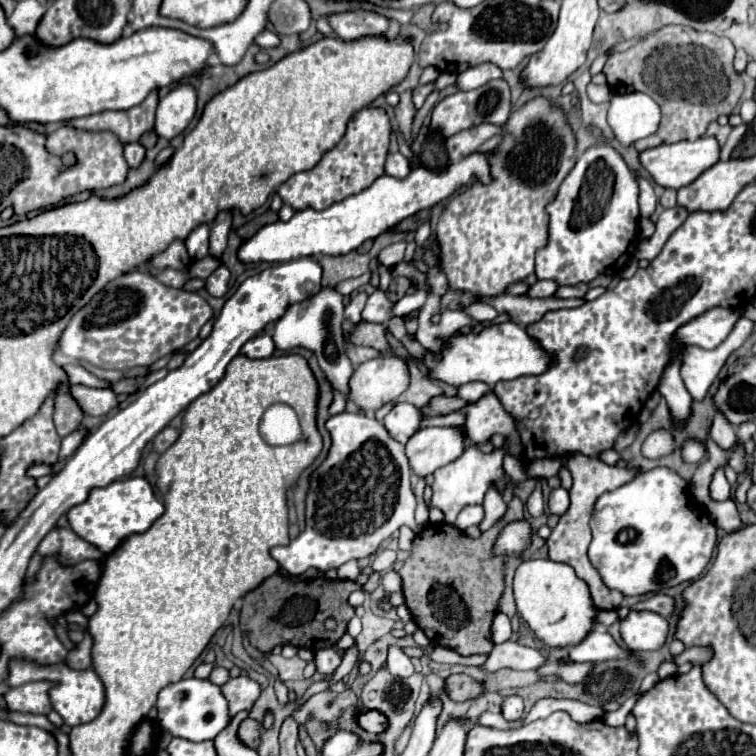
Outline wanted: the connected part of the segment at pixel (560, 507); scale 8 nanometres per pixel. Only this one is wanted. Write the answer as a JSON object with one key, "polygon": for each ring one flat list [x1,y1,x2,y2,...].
{"polygon":[[561,486,555,488,555,490,551,490,549,500,547,500,547,506,549,506,549,512,551,514,561,516,569,508,569,492,565,488,561,488]]}

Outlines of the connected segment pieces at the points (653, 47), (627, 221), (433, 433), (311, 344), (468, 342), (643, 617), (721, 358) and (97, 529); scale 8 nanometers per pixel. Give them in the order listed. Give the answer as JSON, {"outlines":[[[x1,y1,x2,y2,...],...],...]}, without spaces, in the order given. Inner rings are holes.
{"outlines":[[[663,26,661,30,645,36,625,52,611,54,605,62,603,74,607,76,607,84,613,94,625,92,645,92,661,106,661,126,659,130,643,140,637,140,633,146,641,152,659,144,673,144,681,140,697,140,705,134,711,120,717,120,721,114,731,114,743,94,743,80,733,68,735,48,731,40,719,38,711,32,697,32,687,26]],[[591,146,579,156,573,170,565,176,553,202,547,204,549,214,549,240,545,248,537,252,535,274,539,280,557,280,559,286,575,286,579,282,591,282,599,274,621,272,637,246,637,220,639,220,639,186,629,172,623,158,609,146]],[[421,428,405,444,405,456,415,476,425,478,437,468,457,460,465,450,465,440,457,428]],[[323,286,321,292,317,292,317,296,311,296,309,300,289,306,285,316,281,316,281,320,275,322,271,338,275,342,275,350,281,352,293,348,311,350,317,356,317,362,325,372,327,380,333,384,333,388,347,394,349,390,347,382,353,374,353,366,345,352,341,324,343,324,343,296,333,286]],[[503,322,483,328,479,334,455,332,447,340,443,340,439,356,433,350,427,350,423,356,423,366,427,368,429,378,447,382,451,386,461,386,467,382,481,380,493,386,499,380,513,380,519,376,541,374,547,370,551,358,545,350,527,336,525,328,515,322]],[[631,612,621,620,621,638,631,650,659,650,667,636,667,620,655,612]],[[741,316,737,320,735,328,731,330,731,334,717,348,705,350,705,348,689,346,683,352,681,378,683,378,689,394,695,400,701,400,707,394,709,386,713,384,713,380,717,378,719,370,727,362,729,354,733,350,741,348,751,332,753,332,753,322,749,318,745,318,745,316]],[[133,476,133,478,125,478,125,480,115,480,103,488,93,488,89,498,83,504,73,506,67,512,67,520,69,520,71,530,77,536,81,536,89,544,97,546,103,554,109,554,127,536,145,532,161,514,163,514,163,504,155,498,153,488,147,482,147,478]]]}

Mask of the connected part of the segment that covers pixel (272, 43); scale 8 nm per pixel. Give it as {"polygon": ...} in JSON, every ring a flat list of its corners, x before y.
{"polygon":[[265,30,265,32,261,32,259,36,257,36,257,40,255,40,255,44,259,44,259,46,263,46,263,48,277,48,279,46,279,36,275,34,275,32,269,32,269,30]]}

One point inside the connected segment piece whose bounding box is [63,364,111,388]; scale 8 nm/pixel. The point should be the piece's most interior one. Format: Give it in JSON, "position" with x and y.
{"position":[77,374]}

